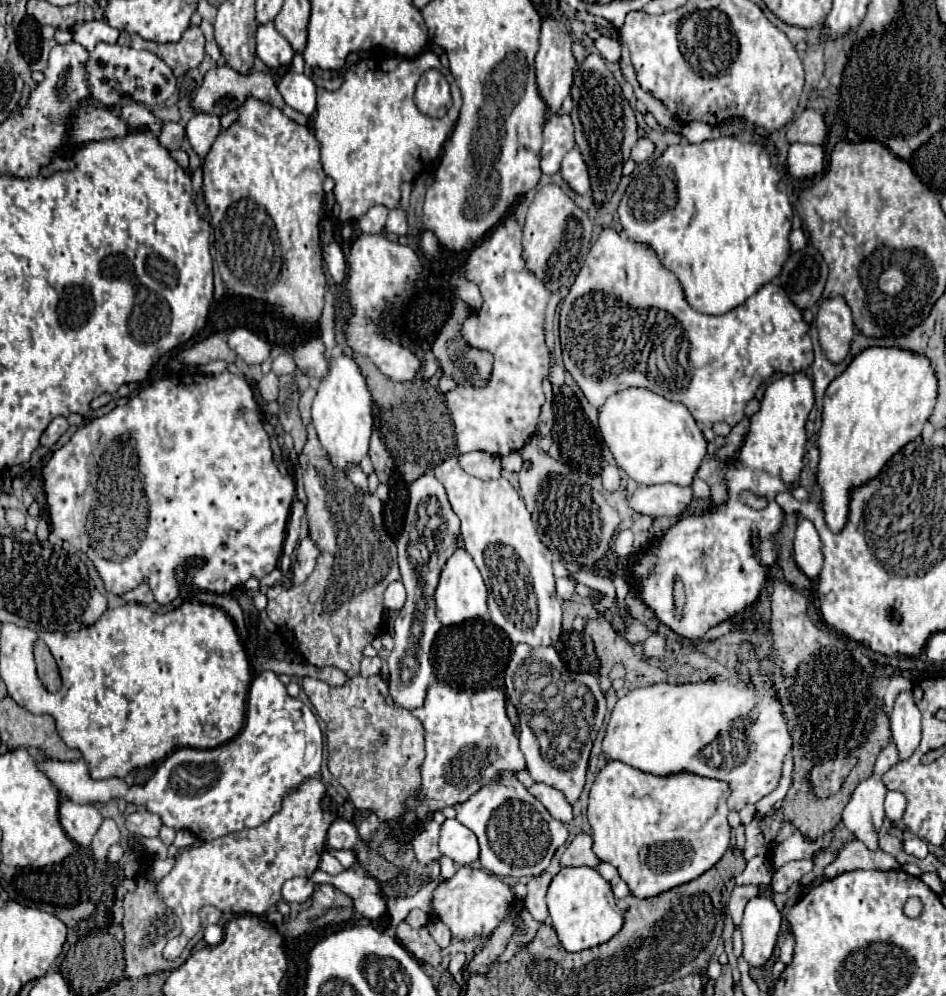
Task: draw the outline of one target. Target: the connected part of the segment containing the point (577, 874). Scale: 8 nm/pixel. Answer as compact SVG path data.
M563 866L549 884L547 906L553 928L557 930L563 948L569 952L581 952L585 948L599 946L613 938L623 926L611 884L599 874L599 870L591 866Z

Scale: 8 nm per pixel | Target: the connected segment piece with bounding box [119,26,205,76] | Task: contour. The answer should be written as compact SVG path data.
M189 26L183 34L183 38L175 44L155 44L139 38L137 34L121 32L119 44L129 44L131 48L145 48L153 50L165 64L175 72L175 76L183 76L185 72L197 68L205 56L205 38L199 26Z

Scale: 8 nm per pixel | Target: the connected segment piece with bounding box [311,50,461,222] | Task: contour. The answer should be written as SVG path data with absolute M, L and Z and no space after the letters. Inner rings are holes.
M429 50L415 58L393 56L373 68L367 68L367 66L363 66L363 62L359 62L347 70L345 80L339 90L329 92L325 88L317 89L317 115L315 113L311 127L315 138L321 144L323 170L327 176L331 176L335 180L333 192L335 192L335 200L341 206L339 220L343 220L343 222L357 220L361 214L365 214L375 204L385 204L389 208L399 206L399 198L401 198L399 184L403 180L413 180L419 172L423 172L427 166L431 166L439 158L439 152L441 152L445 140L449 138L449 134L453 132L453 126L459 118L461 92L459 92L455 80L449 78L451 98L453 98L449 112L443 118L429 118L429 116L421 114L413 102L413 94L415 94L419 76L429 68L435 68L435 70L443 68L437 54L433 54Z

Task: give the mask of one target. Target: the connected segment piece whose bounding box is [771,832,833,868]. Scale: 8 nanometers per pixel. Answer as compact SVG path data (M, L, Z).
M793 832L791 838L787 838L783 844L779 844L773 852L773 868L781 868L783 864L791 860L803 860L803 858L813 858L819 848L827 848L833 840L833 834L825 834L823 838L817 838L815 842L807 842L799 832Z

